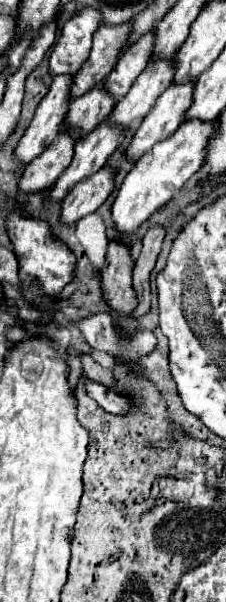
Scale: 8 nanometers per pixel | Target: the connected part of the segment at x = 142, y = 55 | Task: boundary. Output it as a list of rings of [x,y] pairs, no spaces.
[[[154,31],[142,35],[136,43],[132,43],[122,57],[118,59],[114,71],[106,77],[104,85],[108,85],[108,91],[114,97],[124,97],[136,77],[144,71],[144,65],[148,65],[152,51],[154,51]]]

